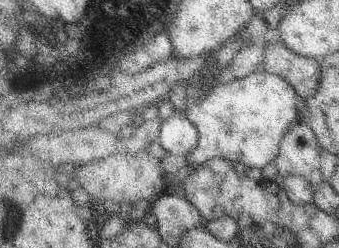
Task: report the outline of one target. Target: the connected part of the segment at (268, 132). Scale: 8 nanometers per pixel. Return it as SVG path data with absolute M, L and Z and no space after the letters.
M262 70L247 78L216 86L205 99L192 103L187 111L188 119L195 123L200 132L199 146L188 156L188 165L198 168L211 159L224 158L244 164L248 168L263 170L270 163L276 163L282 150L283 139L301 122L301 113L297 109L299 97L297 89L287 77Z

